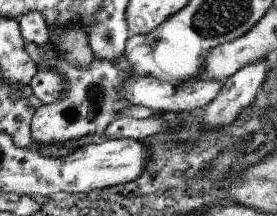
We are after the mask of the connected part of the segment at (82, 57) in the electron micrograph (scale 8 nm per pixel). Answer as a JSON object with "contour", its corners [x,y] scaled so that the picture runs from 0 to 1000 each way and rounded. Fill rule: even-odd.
{"contour":[[[242,106],[181,153],[184,213],[278,319],[329,301],[336,236],[321,218],[321,167],[285,106]]]}

